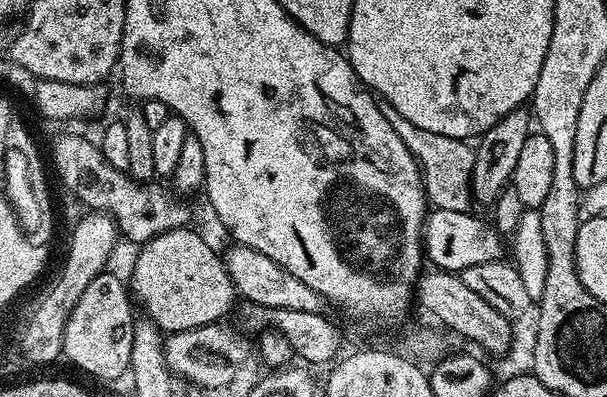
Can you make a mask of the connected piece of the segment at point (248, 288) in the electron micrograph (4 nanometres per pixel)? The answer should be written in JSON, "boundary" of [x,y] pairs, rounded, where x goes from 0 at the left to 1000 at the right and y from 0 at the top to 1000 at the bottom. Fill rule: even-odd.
{"boundary":[[[382,612],[377,620],[369,642],[366,637],[366,665],[369,685],[376,690],[376,700],[397,751],[404,748],[405,756],[417,758],[428,778],[524,788],[535,776],[534,751],[526,748],[511,723],[504,723],[504,713],[498,713],[494,698],[478,693],[478,683],[451,662],[451,652],[432,642],[432,632],[418,632],[394,612]]]}

